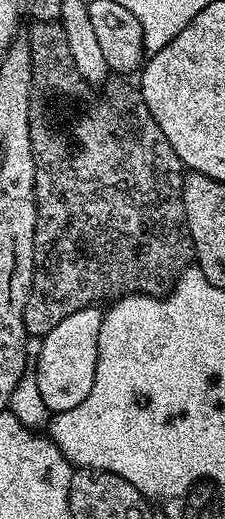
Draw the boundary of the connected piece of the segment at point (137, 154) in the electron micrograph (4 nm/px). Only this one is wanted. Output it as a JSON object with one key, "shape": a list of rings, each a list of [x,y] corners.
{"shape":[[[60,22],[33,23],[30,28],[27,38],[33,62],[33,80],[29,98],[29,133],[33,150],[33,193],[37,201],[37,224],[33,233],[33,285],[29,288],[21,319],[25,322],[26,336],[42,337],[65,317],[78,313],[84,307],[91,307],[91,300],[97,295],[117,295],[117,291],[132,291],[160,297],[171,291],[179,276],[177,267],[181,267],[189,259],[190,246],[185,243],[185,236],[189,231],[181,231],[181,199],[177,199],[183,178],[183,164],[171,141],[167,141],[163,129],[159,129],[155,117],[151,117],[151,109],[147,109],[140,90],[134,84],[132,87],[131,84],[114,78],[104,84],[105,92],[98,99],[92,99],[89,96],[90,88],[71,61],[71,49],[67,49],[67,33]]]}

